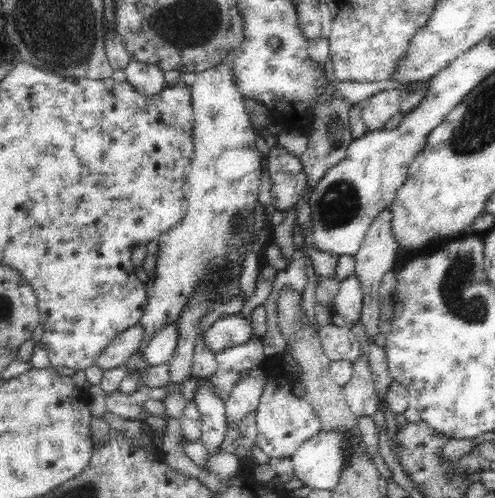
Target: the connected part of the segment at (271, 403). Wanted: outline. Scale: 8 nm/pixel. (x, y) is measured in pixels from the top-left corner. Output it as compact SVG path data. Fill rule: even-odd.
M287 375L270 376L261 392L256 410L258 426L256 445L270 458L291 457L292 453L306 440L316 436L321 424L306 397L298 397L292 391L294 380Z

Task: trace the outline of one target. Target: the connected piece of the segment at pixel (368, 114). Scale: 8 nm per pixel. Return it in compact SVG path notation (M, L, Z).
M382 90L370 96L362 107L362 120L368 131L376 131L384 128L384 124L394 116L401 113L400 102L402 91Z

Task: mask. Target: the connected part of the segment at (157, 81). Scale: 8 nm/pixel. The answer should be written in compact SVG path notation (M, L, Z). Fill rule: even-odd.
M130 60L124 68L127 81L132 84L136 92L140 92L151 99L156 97L166 85L164 71L157 64L150 64L138 60Z

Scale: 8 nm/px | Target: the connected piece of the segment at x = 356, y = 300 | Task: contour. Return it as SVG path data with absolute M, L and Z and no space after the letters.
M354 274L339 282L338 294L333 312L339 314L351 329L361 318L363 291L358 277Z

